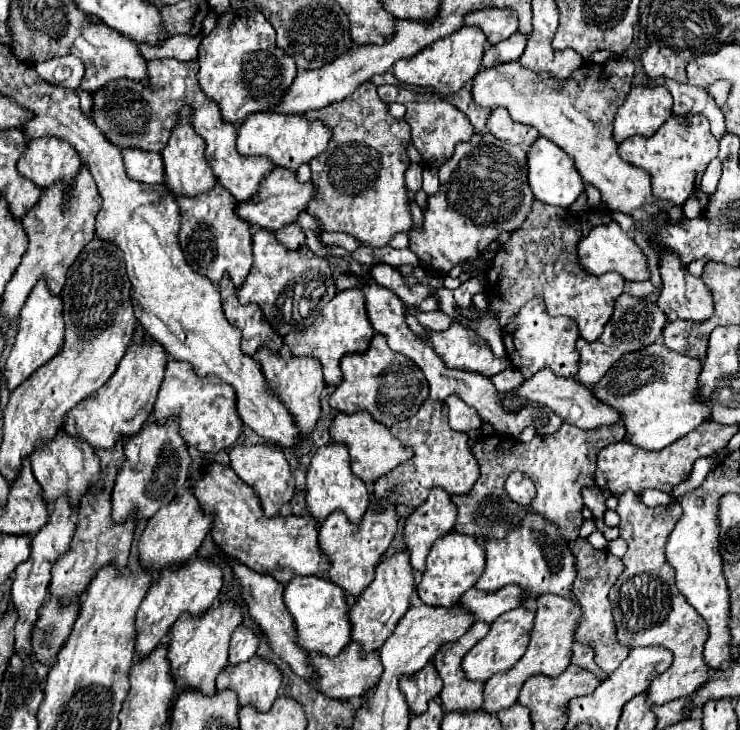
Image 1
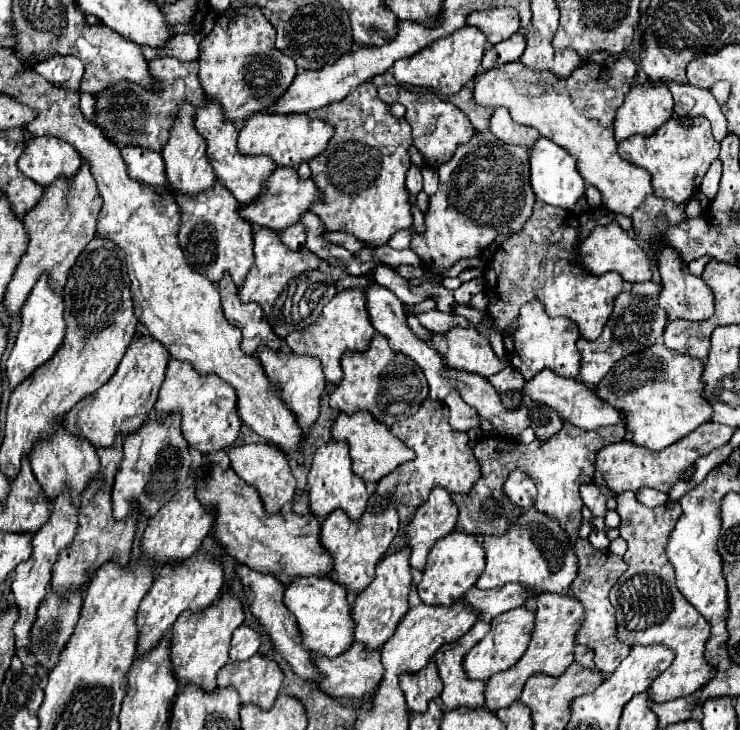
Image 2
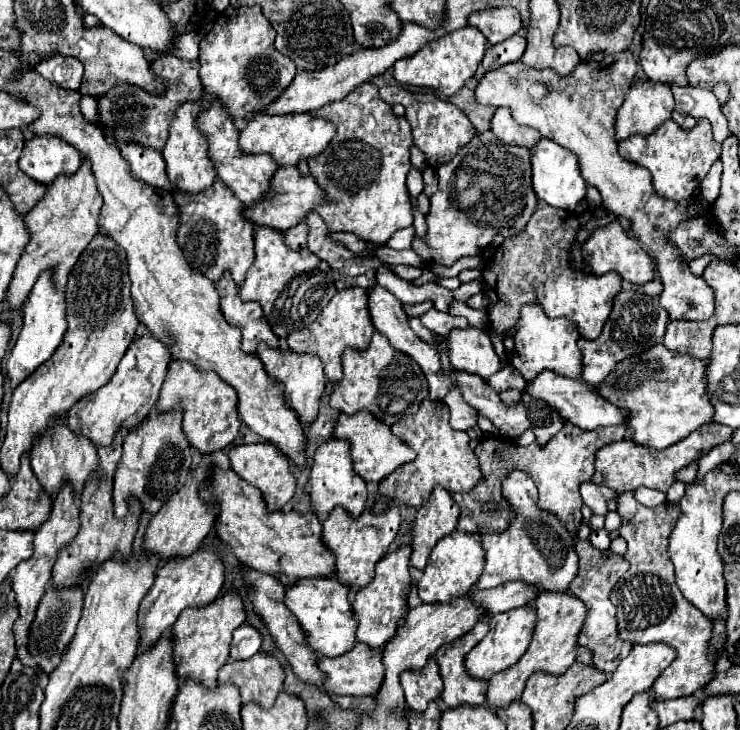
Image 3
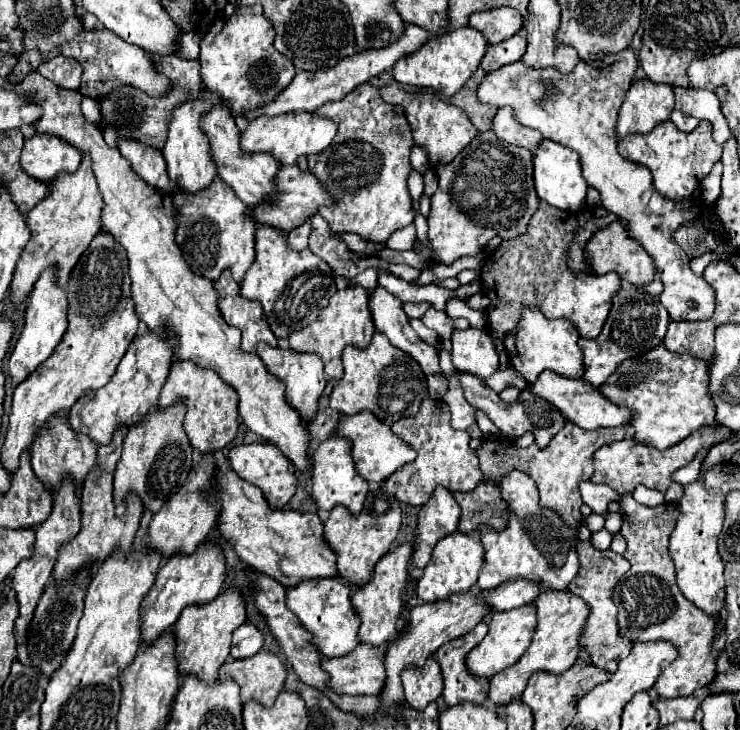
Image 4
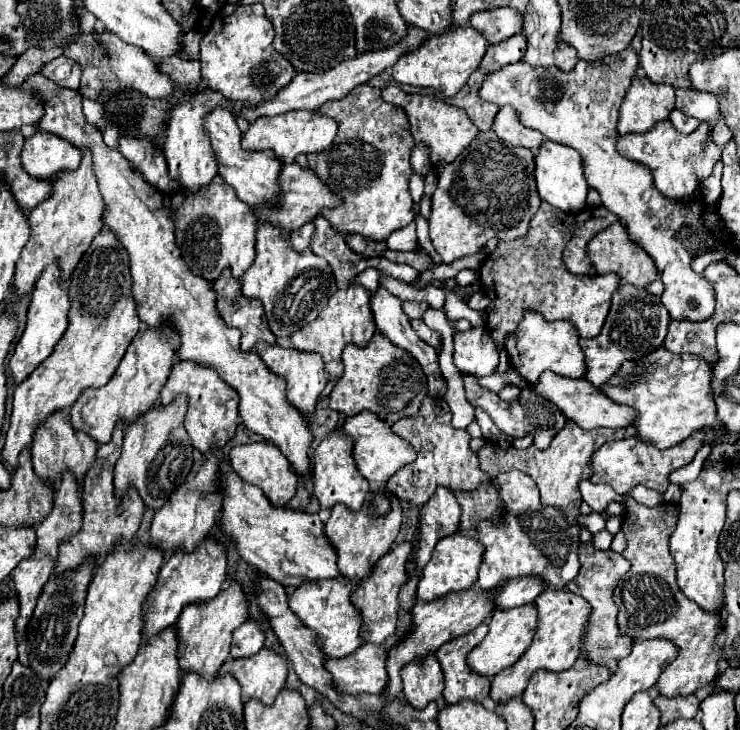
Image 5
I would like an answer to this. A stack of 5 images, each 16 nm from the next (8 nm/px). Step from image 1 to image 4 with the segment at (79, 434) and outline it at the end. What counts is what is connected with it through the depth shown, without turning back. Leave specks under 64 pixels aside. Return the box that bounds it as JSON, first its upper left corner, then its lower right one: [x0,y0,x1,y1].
[70,330,176,444]

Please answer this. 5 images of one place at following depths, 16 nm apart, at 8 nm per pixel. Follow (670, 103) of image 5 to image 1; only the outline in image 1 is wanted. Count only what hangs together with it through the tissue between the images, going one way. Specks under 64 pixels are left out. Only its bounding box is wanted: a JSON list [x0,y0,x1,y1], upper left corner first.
[614,86,672,142]

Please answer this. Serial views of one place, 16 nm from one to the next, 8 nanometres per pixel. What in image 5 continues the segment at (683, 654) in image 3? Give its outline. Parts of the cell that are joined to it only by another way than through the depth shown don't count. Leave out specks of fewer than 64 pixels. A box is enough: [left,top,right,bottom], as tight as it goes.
[614,498,724,696]

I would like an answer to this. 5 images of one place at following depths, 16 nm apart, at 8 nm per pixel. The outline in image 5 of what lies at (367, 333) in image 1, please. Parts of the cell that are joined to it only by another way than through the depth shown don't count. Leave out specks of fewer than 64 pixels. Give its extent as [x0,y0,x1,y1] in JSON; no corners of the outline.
[292,282,376,378]

